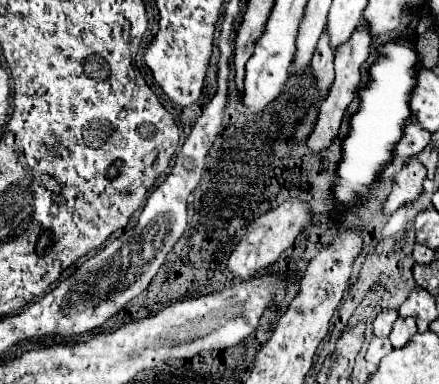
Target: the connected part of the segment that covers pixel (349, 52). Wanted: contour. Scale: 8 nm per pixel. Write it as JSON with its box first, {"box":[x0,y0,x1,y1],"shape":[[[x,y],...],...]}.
{"box":[308,24,372,152],"shape":[[[360,24],[352,36],[338,46],[336,50],[336,78],[334,78],[334,84],[326,96],[326,100],[320,104],[320,110],[318,110],[318,122],[308,138],[308,148],[314,150],[314,152],[320,152],[324,148],[330,146],[330,142],[334,140],[334,136],[338,134],[338,128],[340,128],[340,122],[342,122],[342,116],[344,116],[344,110],[346,106],[354,100],[354,92],[360,84],[360,66],[366,62],[368,54],[370,54],[370,44],[372,44],[372,34],[370,34],[370,28],[366,24]]]}

